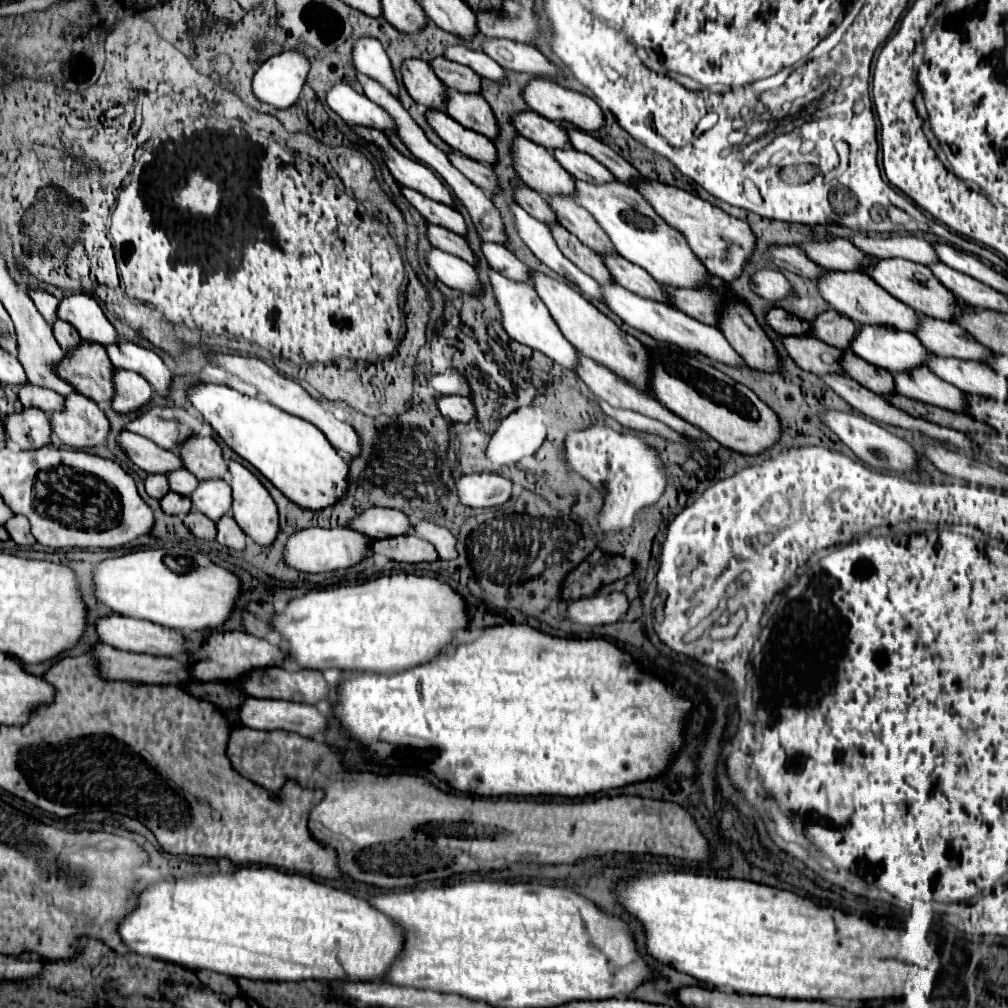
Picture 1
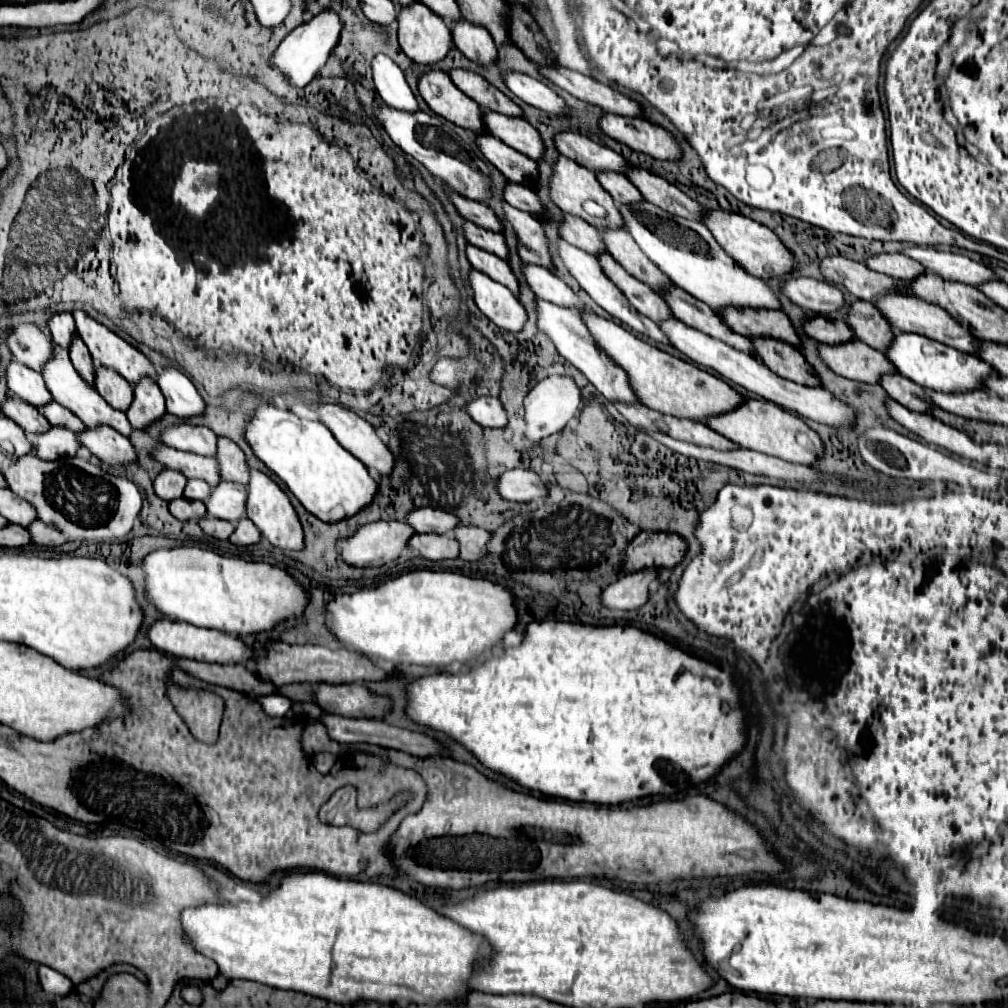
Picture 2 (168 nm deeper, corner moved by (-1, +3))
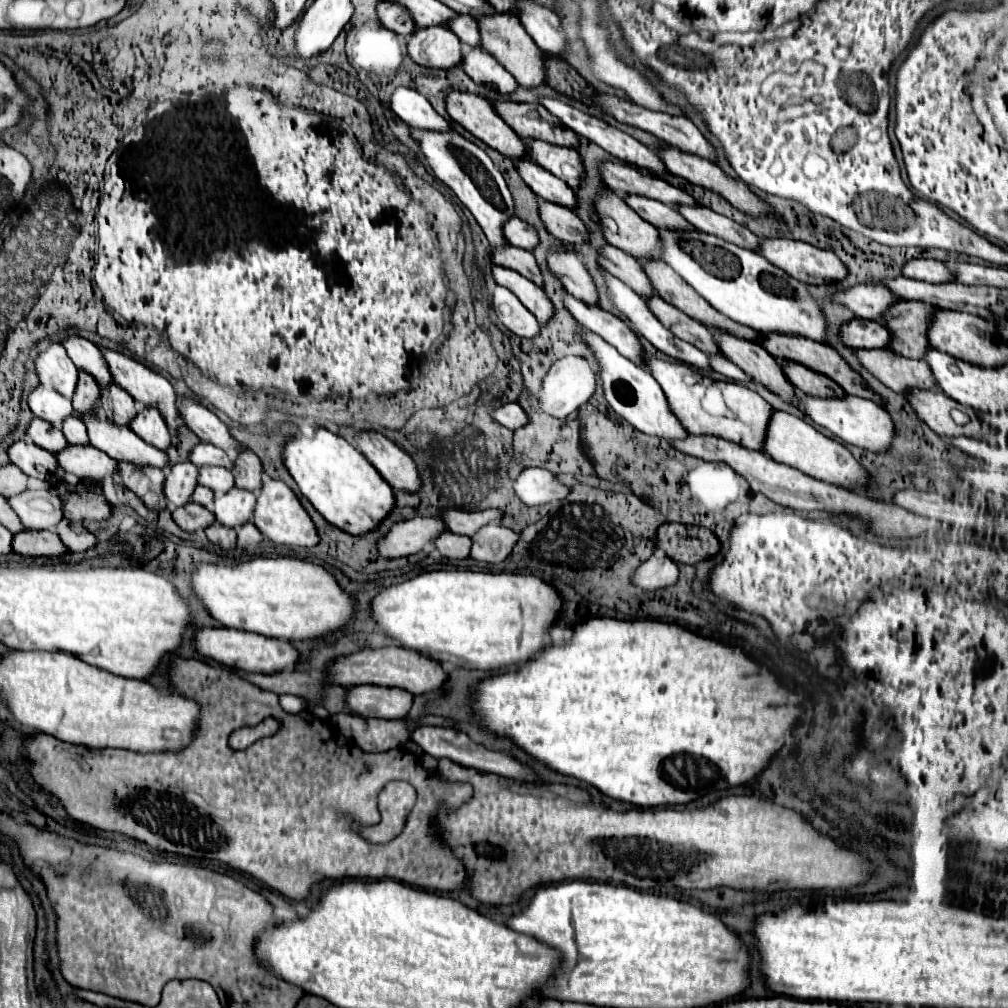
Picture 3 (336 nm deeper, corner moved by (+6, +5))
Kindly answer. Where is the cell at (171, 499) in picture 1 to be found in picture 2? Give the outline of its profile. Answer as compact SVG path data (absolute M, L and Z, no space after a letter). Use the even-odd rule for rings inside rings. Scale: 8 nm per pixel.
M176 499L170 501L170 513L180 521L200 521L206 517L206 505L202 501L190 501L190 499Z

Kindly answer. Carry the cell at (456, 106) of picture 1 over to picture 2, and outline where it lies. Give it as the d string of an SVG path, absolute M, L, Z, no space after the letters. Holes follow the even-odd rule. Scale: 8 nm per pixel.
M494 111L484 113L486 127L490 129L490 135L504 141L506 145L514 147L516 151L524 153L526 157L540 161L544 159L544 141L540 133L524 119L506 117Z

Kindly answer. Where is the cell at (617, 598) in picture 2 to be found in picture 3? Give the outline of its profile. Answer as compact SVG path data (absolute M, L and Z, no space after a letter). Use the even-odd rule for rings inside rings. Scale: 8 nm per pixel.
M655 551L631 577L631 585L643 591L655 591L673 585L679 577L677 563L673 563L663 551Z

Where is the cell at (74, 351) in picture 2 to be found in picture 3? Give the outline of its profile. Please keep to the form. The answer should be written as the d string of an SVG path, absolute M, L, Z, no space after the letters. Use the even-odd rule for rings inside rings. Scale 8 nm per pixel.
M79 371L79 381L73 393L73 409L75 411L83 411L83 407L91 407L91 403L95 403L99 399L99 385L95 383L93 375Z

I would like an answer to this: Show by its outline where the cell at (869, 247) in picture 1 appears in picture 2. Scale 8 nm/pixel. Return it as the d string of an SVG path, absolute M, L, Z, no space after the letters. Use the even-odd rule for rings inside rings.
M912 245L902 253L920 261L926 267L926 271L938 273L946 281L958 281L972 287L980 287L982 283L988 281L998 281L998 277L994 277L994 269L976 263L960 253L938 251L934 247L922 247L922 245Z

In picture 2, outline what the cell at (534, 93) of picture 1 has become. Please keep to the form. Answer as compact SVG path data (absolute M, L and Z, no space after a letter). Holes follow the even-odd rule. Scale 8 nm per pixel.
M604 113L598 125L606 135L628 145L638 153L646 153L660 161L682 159L682 149L676 137L660 125L648 123L644 119L628 119L612 113Z

